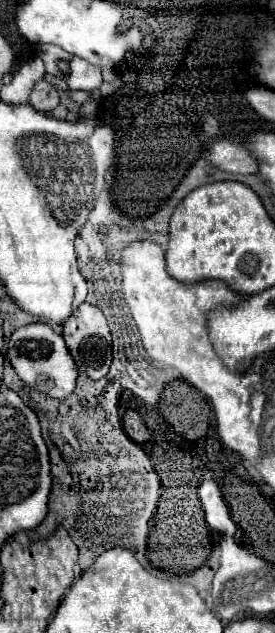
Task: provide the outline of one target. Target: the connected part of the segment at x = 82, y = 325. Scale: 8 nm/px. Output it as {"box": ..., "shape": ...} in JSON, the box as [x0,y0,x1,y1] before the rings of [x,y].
{"box":[62,303,112,379],"shape":[[[82,303],[66,321],[62,321],[62,337],[66,341],[68,351],[72,353],[80,371],[84,371],[90,379],[102,379],[112,361],[112,337],[106,325],[106,317],[102,311],[90,303]]]}

